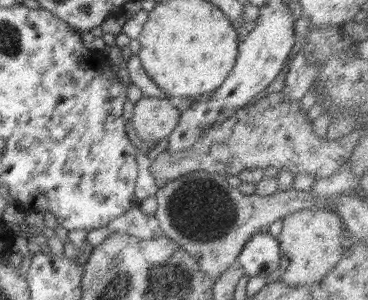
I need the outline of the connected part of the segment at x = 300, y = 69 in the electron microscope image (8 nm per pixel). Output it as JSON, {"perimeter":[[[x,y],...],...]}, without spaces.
{"perimeter":[[[301,51],[290,61],[289,71],[285,77],[285,86],[280,90],[282,98],[287,101],[300,100],[307,91],[313,88],[314,76],[310,72],[310,65]]]}

